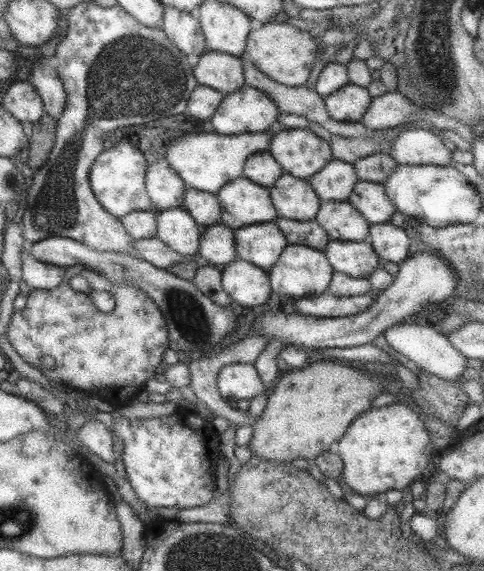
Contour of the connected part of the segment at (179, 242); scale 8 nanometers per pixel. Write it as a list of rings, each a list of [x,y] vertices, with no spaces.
[[[182,207],[156,213],[156,236],[177,254],[197,254],[201,230],[202,227]]]

